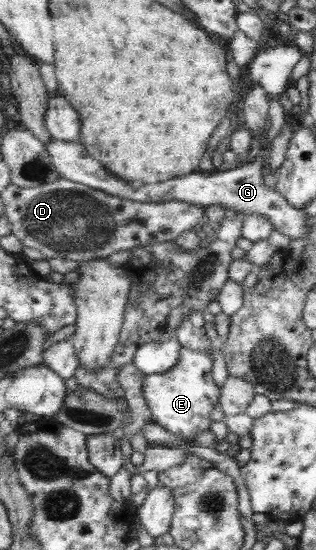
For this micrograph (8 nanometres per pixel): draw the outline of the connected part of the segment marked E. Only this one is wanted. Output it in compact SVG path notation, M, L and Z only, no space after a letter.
M183 346L179 364L159 374L149 374L145 382L145 395L153 409L153 421L171 433L192 440L197 435L211 431L211 412L221 403L222 388L213 376L213 356L201 350Z

